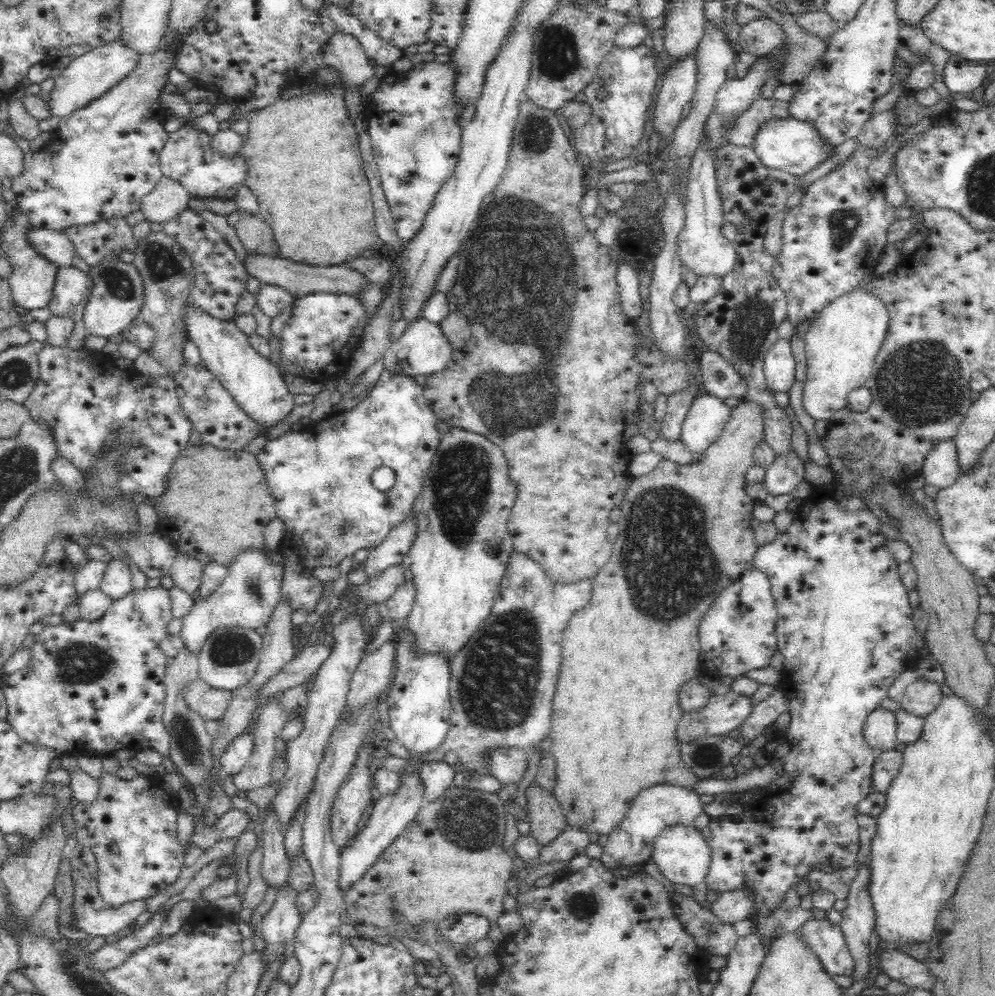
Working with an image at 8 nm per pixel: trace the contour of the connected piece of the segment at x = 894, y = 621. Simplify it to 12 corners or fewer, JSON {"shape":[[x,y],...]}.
{"shape":[[811,485],[752,562],[778,612],[784,774],[700,830],[770,908],[856,864],[863,728],[922,658],[883,523]]}

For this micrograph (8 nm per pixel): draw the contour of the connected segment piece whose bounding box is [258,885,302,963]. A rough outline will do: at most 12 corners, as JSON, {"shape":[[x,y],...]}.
{"shape":[[291,885],[280,887],[259,930],[268,963],[284,952],[302,920]]}

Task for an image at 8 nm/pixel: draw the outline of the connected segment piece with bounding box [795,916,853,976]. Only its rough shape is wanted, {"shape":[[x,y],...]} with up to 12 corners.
{"shape":[[810,917],[796,930],[830,974],[850,976],[839,923]]}

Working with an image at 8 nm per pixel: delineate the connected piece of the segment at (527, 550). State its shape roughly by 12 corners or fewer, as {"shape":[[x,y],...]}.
{"shape":[[522,100],[423,395],[499,446],[514,552],[612,554],[636,350],[584,173]]}

